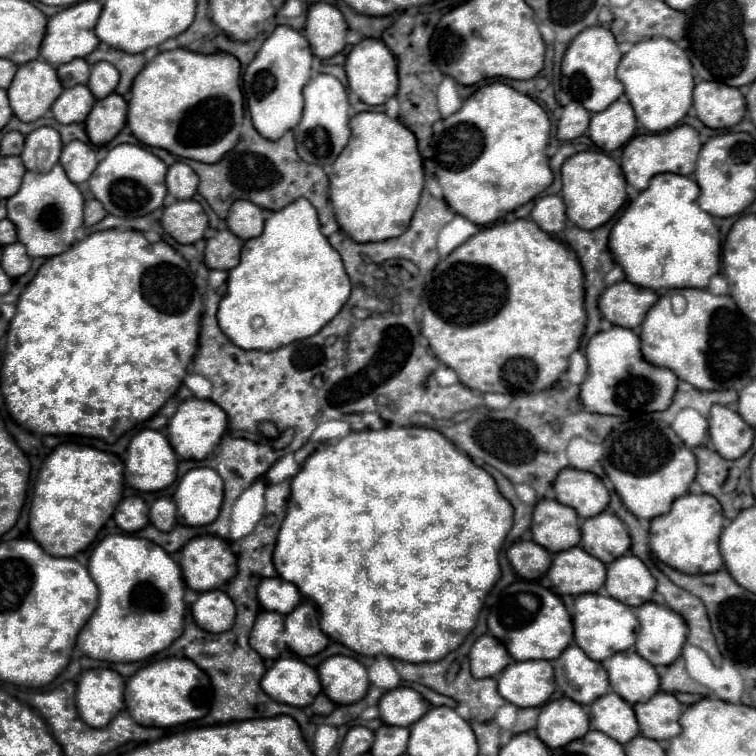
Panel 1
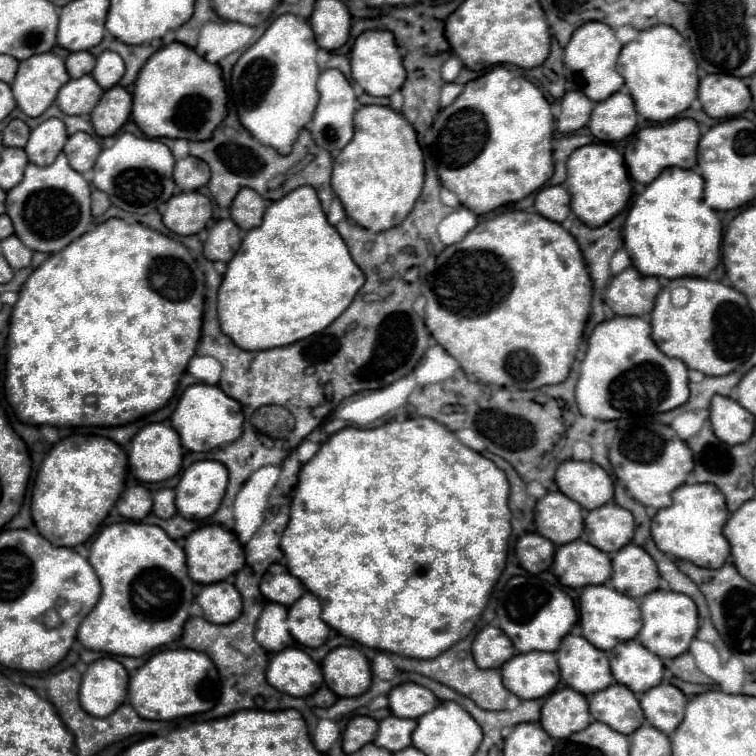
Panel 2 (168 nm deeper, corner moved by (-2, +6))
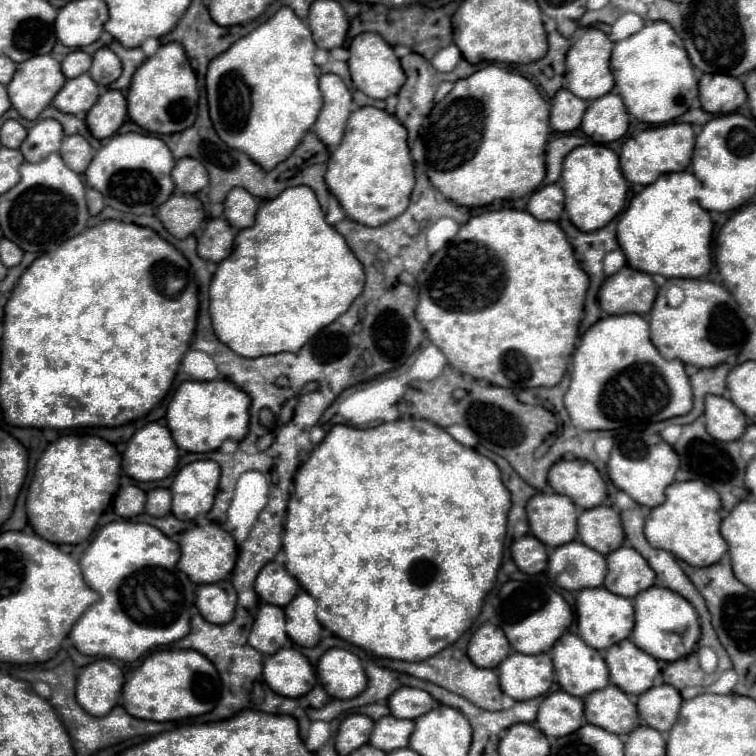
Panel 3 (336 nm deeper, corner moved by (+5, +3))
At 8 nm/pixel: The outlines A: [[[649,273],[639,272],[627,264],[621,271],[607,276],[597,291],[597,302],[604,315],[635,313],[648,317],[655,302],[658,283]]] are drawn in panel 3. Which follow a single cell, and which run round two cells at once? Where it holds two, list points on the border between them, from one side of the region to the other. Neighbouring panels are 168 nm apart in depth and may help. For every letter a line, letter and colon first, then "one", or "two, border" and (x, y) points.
A: one

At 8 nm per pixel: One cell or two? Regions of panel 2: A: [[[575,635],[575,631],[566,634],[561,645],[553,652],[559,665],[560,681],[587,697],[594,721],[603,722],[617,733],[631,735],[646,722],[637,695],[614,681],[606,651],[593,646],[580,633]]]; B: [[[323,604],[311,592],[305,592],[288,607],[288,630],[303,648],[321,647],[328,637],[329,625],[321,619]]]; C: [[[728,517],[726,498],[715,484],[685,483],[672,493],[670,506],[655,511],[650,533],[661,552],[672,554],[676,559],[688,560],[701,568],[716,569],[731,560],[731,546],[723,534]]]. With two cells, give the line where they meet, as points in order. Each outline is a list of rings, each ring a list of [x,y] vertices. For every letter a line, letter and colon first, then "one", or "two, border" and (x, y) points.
A: two, border (615, 682), (600, 689), (586, 696)
B: one
C: one

